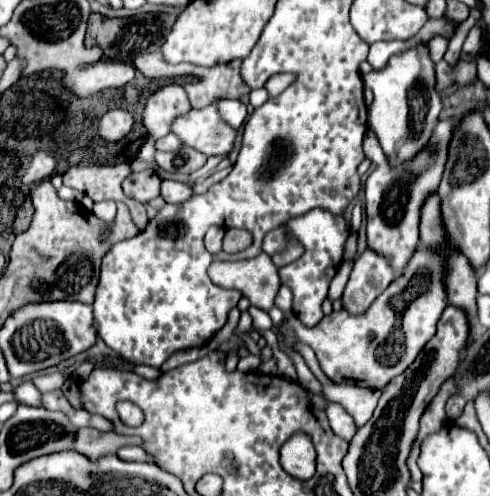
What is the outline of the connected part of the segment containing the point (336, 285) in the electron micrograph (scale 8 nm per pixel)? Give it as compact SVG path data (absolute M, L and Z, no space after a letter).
M343 261L338 268L338 272L336 276L334 276L333 280L330 282L328 295L327 297L334 302L335 300L339 299L344 291L346 283L349 279L354 261Z

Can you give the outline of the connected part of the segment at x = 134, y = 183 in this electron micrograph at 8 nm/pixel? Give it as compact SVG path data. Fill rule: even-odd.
M142 170L142 172L132 172L124 182L122 190L128 198L138 200L142 204L154 200L160 194L160 178L152 170Z

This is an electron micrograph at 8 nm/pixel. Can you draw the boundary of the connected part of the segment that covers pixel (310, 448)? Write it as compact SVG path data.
M296 432L280 448L282 468L298 480L308 480L316 472L316 450L314 444L308 444L308 434Z

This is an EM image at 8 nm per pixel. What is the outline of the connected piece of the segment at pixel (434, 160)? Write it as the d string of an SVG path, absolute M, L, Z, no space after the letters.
M454 116L448 120L438 122L434 128L428 144L420 154L416 154L412 160L392 166L372 130L364 136L364 154L372 164L376 164L376 170L368 176L364 194L366 194L366 218L368 218L368 246L376 246L376 250L382 250L382 254L388 254L392 258L392 266L396 274L402 272L408 258L412 256L412 250L418 246L418 224L420 224L420 210L426 202L426 198L436 192L446 160L448 160L448 146L454 134L454 126L462 120L462 116Z

